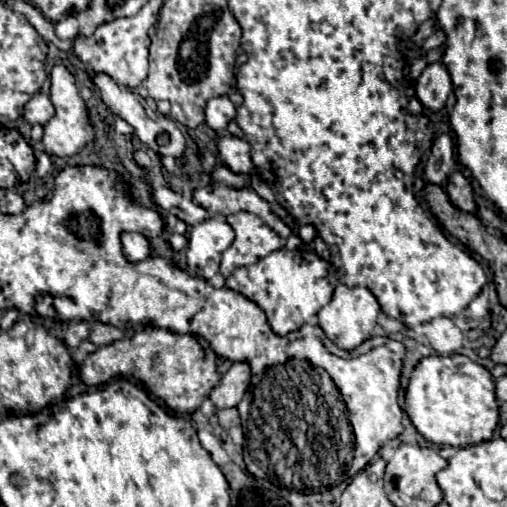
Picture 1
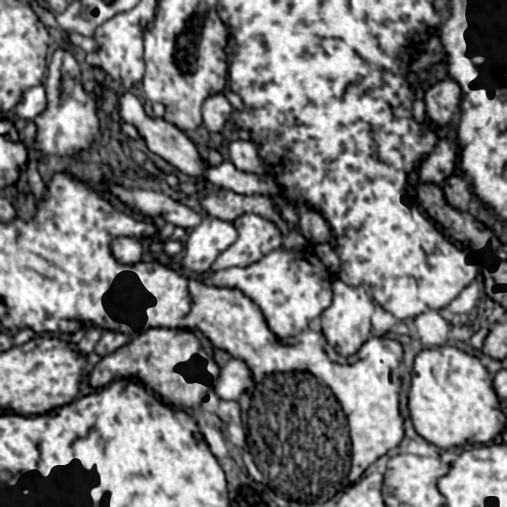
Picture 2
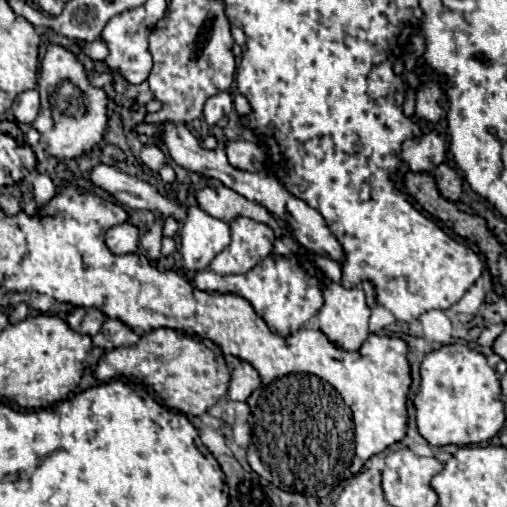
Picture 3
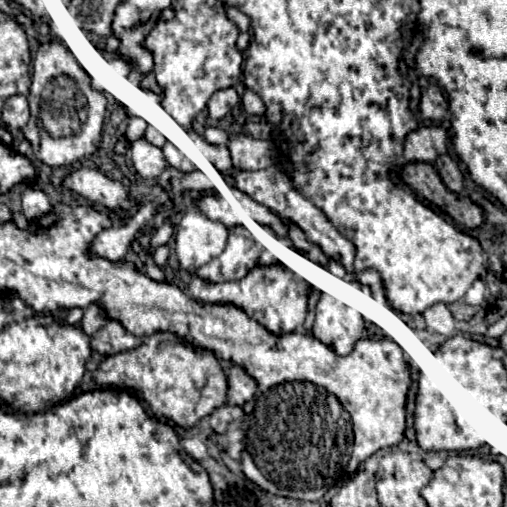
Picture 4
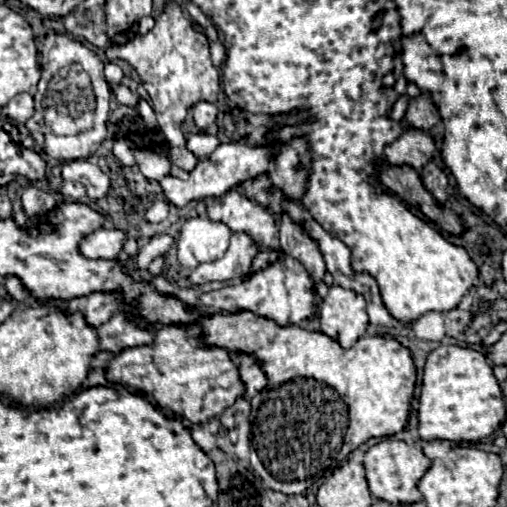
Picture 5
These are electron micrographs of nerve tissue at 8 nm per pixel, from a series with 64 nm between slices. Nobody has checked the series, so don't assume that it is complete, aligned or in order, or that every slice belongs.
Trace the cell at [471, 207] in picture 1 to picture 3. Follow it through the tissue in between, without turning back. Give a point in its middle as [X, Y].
[450, 185]

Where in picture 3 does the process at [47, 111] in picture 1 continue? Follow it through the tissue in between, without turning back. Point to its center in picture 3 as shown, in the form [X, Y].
[26, 108]

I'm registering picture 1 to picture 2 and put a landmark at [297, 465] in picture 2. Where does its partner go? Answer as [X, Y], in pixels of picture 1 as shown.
[301, 457]

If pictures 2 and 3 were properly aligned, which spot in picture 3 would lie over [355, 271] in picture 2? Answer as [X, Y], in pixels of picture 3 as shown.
[353, 274]

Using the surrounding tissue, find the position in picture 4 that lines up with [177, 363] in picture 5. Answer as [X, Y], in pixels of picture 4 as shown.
[170, 365]

